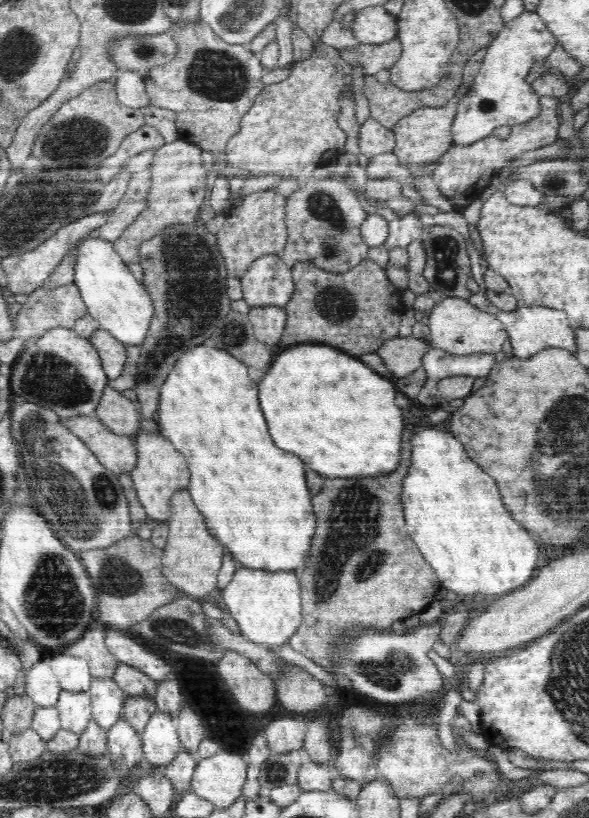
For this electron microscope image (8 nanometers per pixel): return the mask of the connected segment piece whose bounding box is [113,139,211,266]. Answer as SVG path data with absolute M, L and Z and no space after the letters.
M178 139L170 144L164 144L154 154L150 170L150 185L148 192L148 207L138 216L136 222L130 224L117 238L114 249L126 266L138 263L139 248L144 241L151 239L171 224L186 225L200 218L200 207L204 202L206 185L211 178L211 169L205 168L202 152L197 145Z

